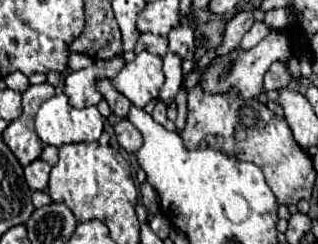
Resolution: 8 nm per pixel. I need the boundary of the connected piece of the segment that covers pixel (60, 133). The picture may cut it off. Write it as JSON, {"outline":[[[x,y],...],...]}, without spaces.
{"outline":[[[56,94],[52,96],[50,100],[46,100],[38,114],[36,114],[36,132],[40,136],[40,140],[44,144],[52,144],[52,146],[64,146],[64,144],[74,144],[74,142],[92,142],[92,140],[98,140],[100,134],[102,134],[102,124],[104,124],[104,118],[102,114],[98,112],[96,106],[90,106],[90,108],[74,108],[66,94]]]}

